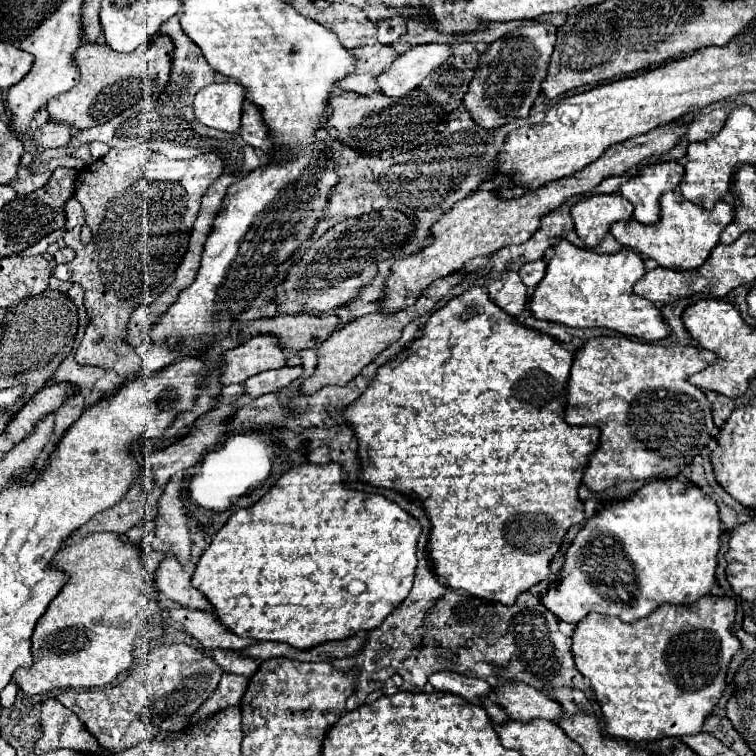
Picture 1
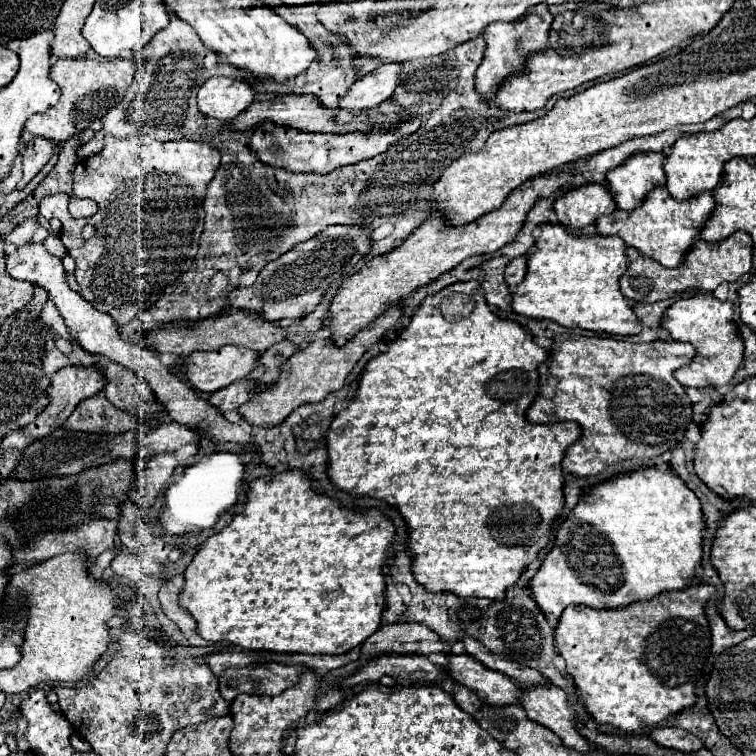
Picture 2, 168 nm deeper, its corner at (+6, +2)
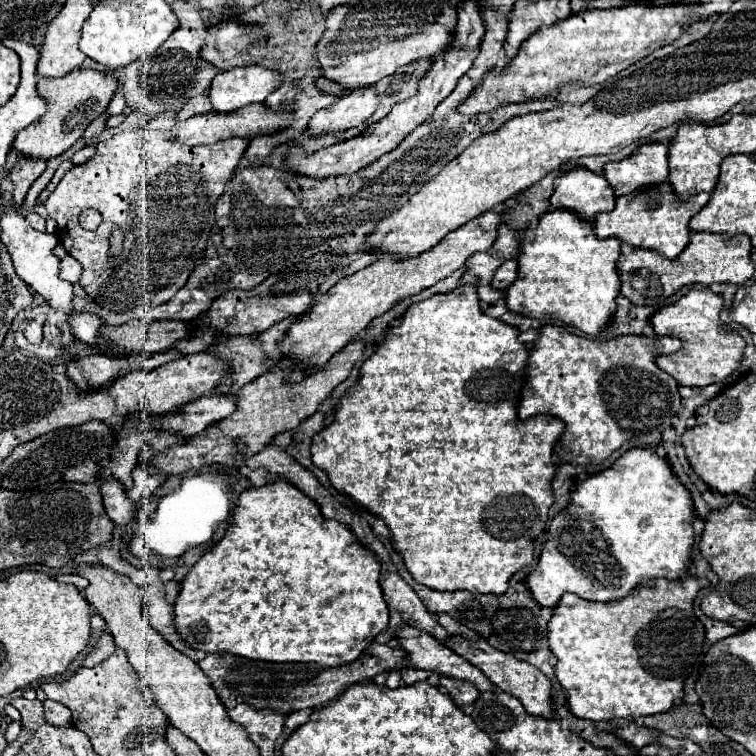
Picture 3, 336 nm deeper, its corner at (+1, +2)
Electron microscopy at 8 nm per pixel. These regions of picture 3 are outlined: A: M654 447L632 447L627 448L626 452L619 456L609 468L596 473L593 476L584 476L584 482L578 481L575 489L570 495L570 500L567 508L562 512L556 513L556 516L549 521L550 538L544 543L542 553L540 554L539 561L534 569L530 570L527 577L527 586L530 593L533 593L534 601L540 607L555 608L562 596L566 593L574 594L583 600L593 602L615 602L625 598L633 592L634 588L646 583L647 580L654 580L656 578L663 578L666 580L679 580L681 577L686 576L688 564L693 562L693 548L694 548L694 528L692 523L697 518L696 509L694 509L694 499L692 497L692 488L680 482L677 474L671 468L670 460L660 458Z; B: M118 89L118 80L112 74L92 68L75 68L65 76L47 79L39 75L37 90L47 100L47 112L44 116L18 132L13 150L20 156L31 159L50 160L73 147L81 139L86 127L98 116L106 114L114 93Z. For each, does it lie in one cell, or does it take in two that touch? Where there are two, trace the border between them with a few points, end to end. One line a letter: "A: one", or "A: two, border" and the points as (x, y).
A: one
B: one

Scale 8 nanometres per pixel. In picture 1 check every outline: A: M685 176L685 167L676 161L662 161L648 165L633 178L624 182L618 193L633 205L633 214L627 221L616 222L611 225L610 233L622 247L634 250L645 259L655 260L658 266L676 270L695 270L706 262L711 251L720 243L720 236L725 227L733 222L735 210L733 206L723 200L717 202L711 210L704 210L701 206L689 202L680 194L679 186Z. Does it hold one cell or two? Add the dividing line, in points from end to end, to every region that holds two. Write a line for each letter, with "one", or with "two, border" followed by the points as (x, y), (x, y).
A: two, border (678, 190), (669, 190), (659, 199), (659, 219), (653, 224), (643, 224), (631, 217)

